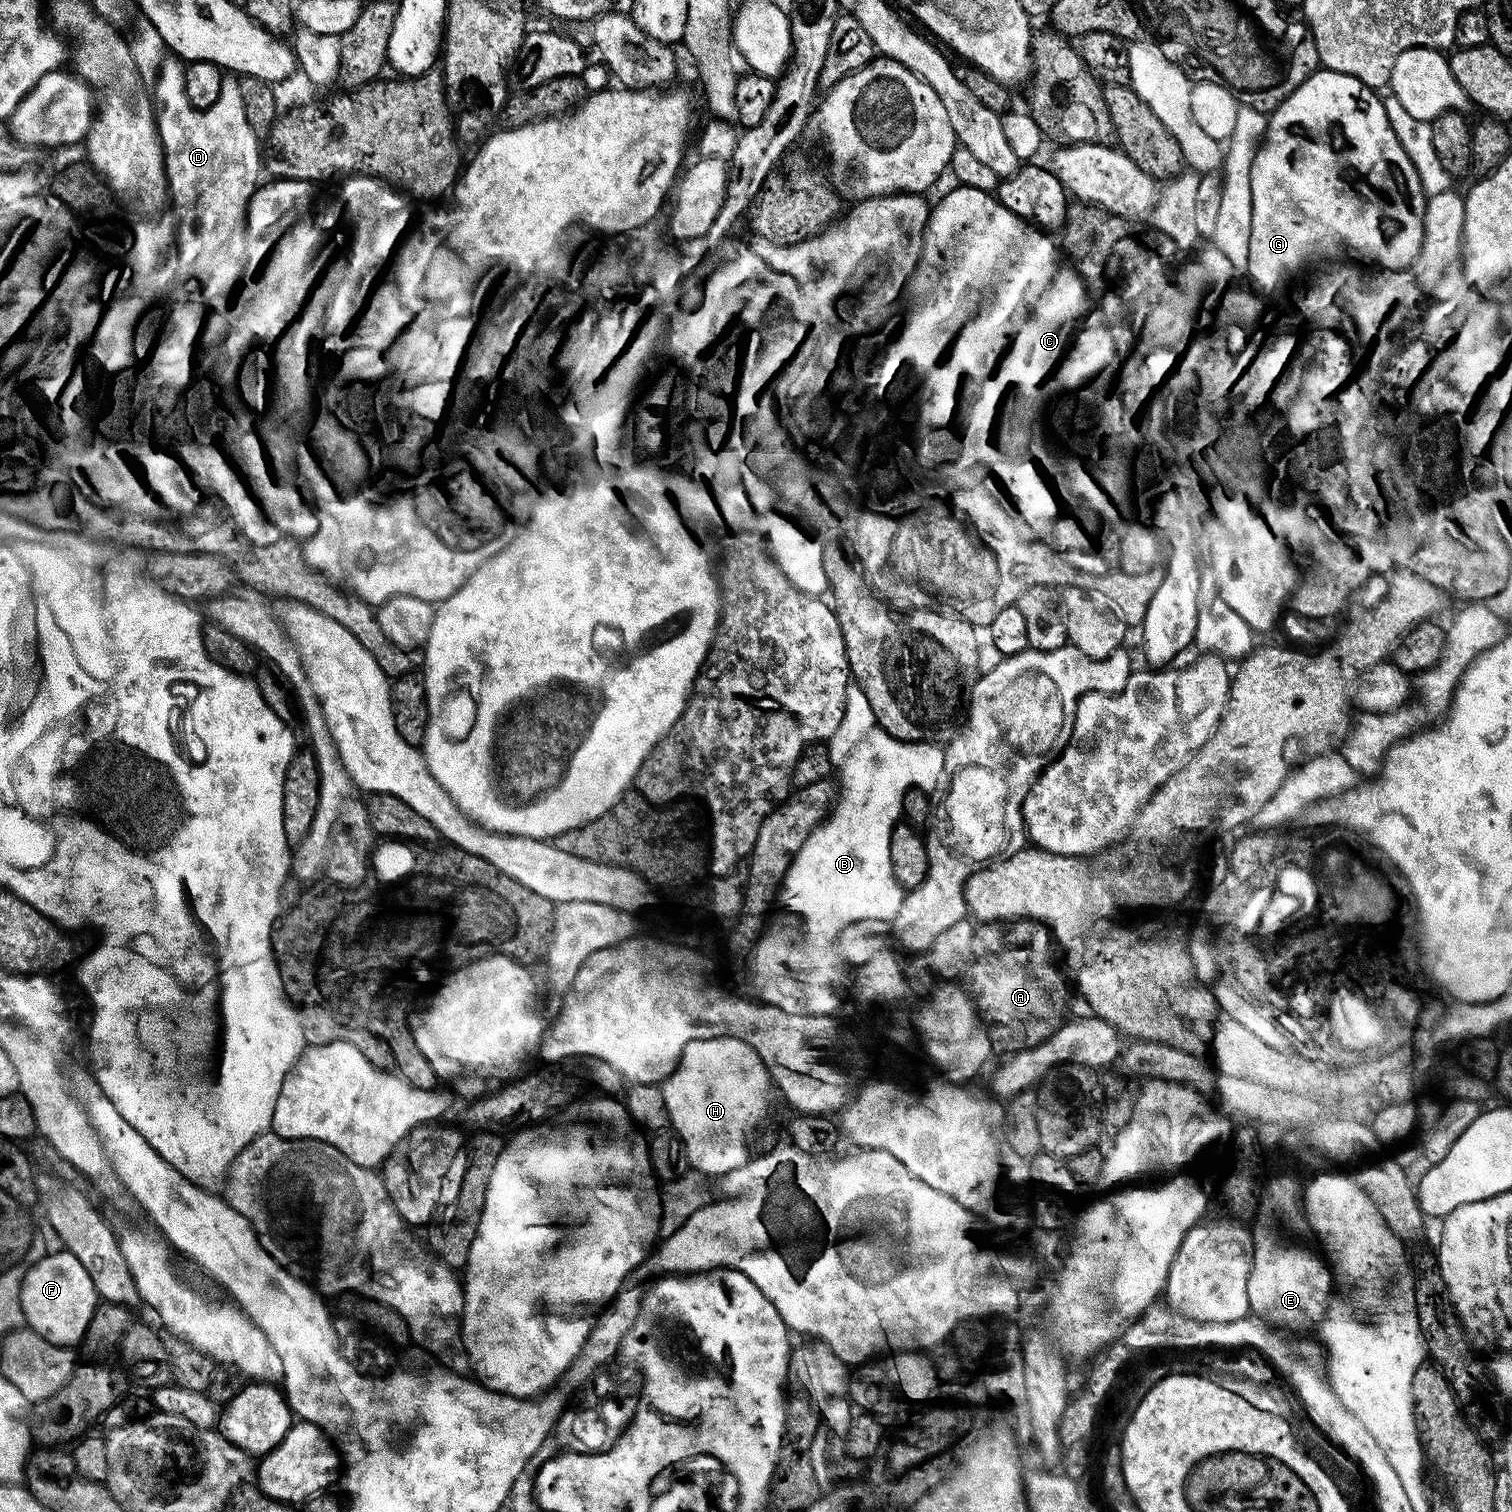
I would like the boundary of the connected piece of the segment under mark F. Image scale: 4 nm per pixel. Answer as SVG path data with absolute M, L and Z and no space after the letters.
M67 1250L59 1251L49 1251L46 1256L29 1267L21 1283L21 1310L27 1327L37 1332L39 1336L44 1336L55 1344L76 1346L83 1341L90 1326L90 1318L96 1313L98 1297L94 1290L94 1282L90 1282L90 1274L86 1274L86 1266L82 1266L82 1262L78 1262L78 1258L74 1258L74 1254L70 1254Z

